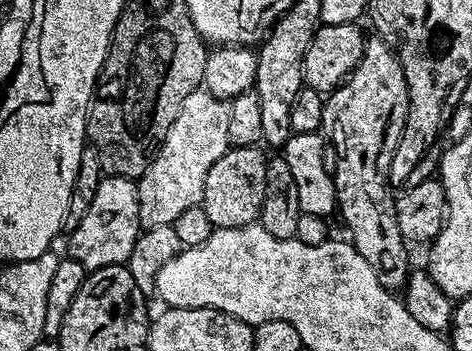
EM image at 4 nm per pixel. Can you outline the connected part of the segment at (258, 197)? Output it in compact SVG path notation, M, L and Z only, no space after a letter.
M258 146L231 147L213 164L212 170L208 170L208 178L204 178L204 194L200 206L215 228L243 228L259 219L264 205L268 161L267 154L260 149Z

